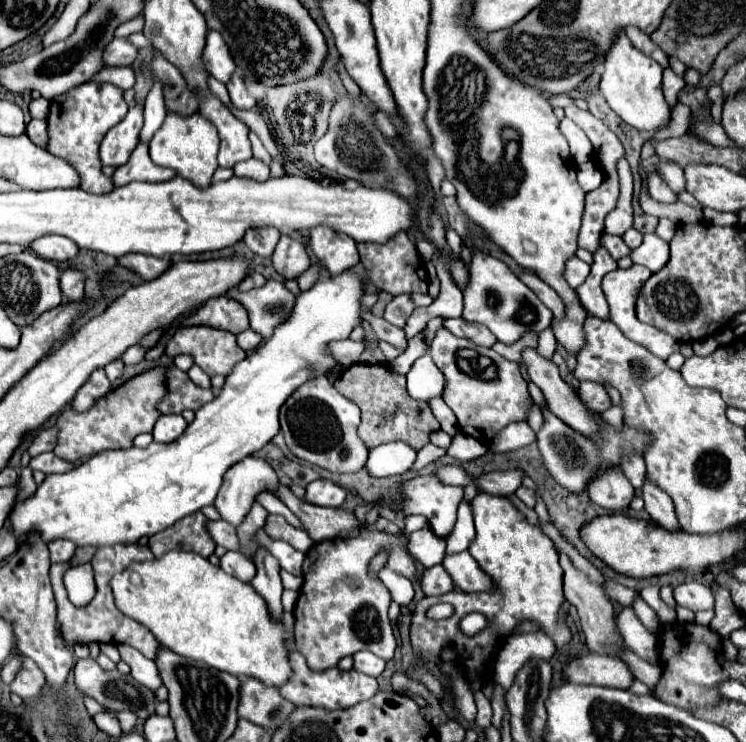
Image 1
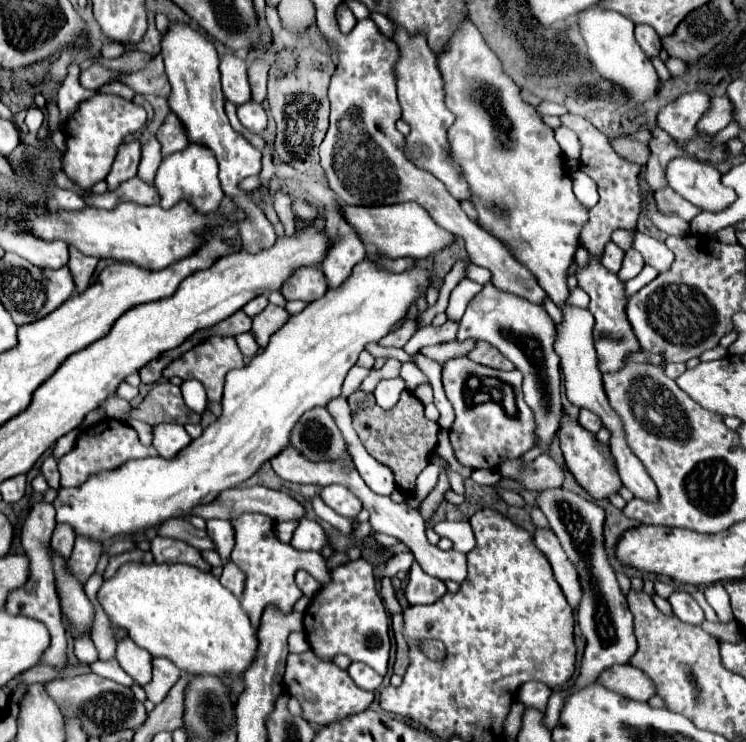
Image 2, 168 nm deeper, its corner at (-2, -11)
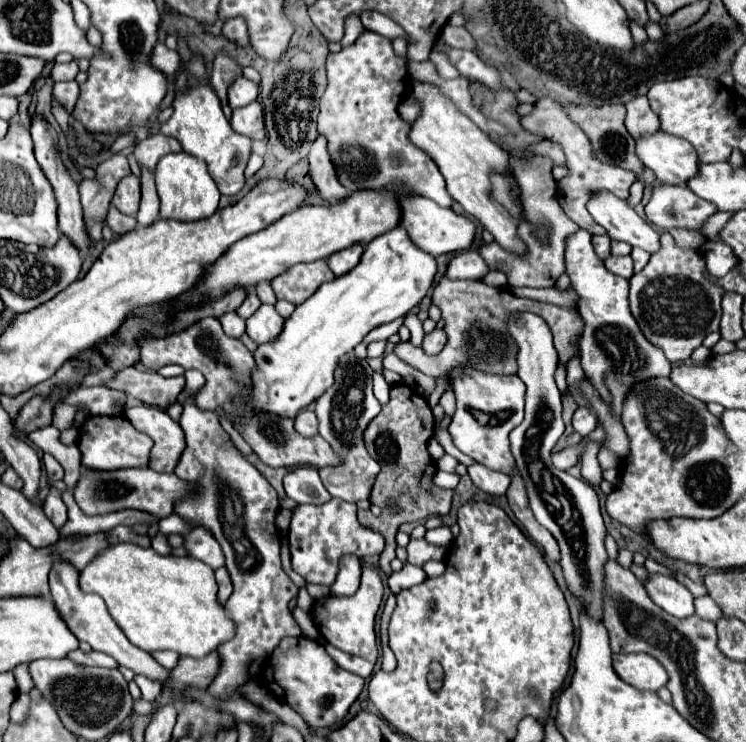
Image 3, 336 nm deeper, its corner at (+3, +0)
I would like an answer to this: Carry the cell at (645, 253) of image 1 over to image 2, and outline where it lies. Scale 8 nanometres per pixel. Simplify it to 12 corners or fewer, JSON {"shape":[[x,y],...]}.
{"shape":[[642,232],[634,234],[632,246],[648,266],[666,272],[674,254],[664,242]]}

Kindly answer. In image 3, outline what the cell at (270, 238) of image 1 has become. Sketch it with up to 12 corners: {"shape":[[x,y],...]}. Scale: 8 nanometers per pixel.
{"shape":[[193,55],[177,73],[173,115],[161,131],[207,163],[221,195],[245,185],[251,141],[233,133],[209,85],[183,93]]}

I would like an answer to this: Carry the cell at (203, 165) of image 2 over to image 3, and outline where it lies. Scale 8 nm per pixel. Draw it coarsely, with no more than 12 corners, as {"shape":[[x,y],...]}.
{"shape":[[187,153],[155,169],[161,219],[211,217],[219,205],[207,165]]}

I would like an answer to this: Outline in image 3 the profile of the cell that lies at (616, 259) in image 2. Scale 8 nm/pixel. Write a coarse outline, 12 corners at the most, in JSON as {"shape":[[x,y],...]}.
{"shape":[[607,235],[593,237],[593,249],[599,259],[609,257],[609,243]]}

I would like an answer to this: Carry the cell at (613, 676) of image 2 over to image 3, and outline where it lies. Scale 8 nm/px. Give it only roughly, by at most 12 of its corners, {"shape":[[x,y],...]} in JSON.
{"shape":[[647,653],[613,655],[625,683],[659,691],[669,681]]}

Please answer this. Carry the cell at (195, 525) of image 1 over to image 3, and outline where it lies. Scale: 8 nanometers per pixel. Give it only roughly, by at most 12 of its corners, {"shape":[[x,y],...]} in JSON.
{"shape":[[163,533],[151,539],[151,547],[161,555],[171,553]]}

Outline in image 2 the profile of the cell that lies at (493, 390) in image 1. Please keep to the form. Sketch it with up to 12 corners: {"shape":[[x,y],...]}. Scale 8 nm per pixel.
{"shape":[[444,362],[458,460],[494,470],[536,444],[520,372]]}

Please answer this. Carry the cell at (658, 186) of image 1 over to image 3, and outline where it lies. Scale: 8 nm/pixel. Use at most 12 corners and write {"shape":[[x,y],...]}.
{"shape":[[647,97],[627,103],[625,127],[633,137],[659,131]]}

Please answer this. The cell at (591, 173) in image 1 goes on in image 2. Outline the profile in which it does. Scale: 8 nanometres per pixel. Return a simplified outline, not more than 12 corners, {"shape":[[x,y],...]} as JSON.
{"shape":[[582,170],[572,174],[574,194],[586,208],[598,202],[598,186]]}

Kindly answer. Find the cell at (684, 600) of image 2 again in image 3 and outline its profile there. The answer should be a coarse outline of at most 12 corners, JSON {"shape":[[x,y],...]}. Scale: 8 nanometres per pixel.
{"shape":[[649,573],[645,591],[673,617],[695,613],[693,595],[673,577]]}

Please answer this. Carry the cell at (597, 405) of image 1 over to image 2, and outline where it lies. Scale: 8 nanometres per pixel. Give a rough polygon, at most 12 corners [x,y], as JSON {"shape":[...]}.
{"shape":[[580,410],[580,424],[596,434],[602,424],[594,412]]}

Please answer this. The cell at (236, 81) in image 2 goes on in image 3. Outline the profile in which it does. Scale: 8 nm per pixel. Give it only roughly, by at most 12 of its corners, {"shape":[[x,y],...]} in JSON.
{"shape":[[237,77],[227,91],[229,107],[237,109],[257,99],[259,87]]}

